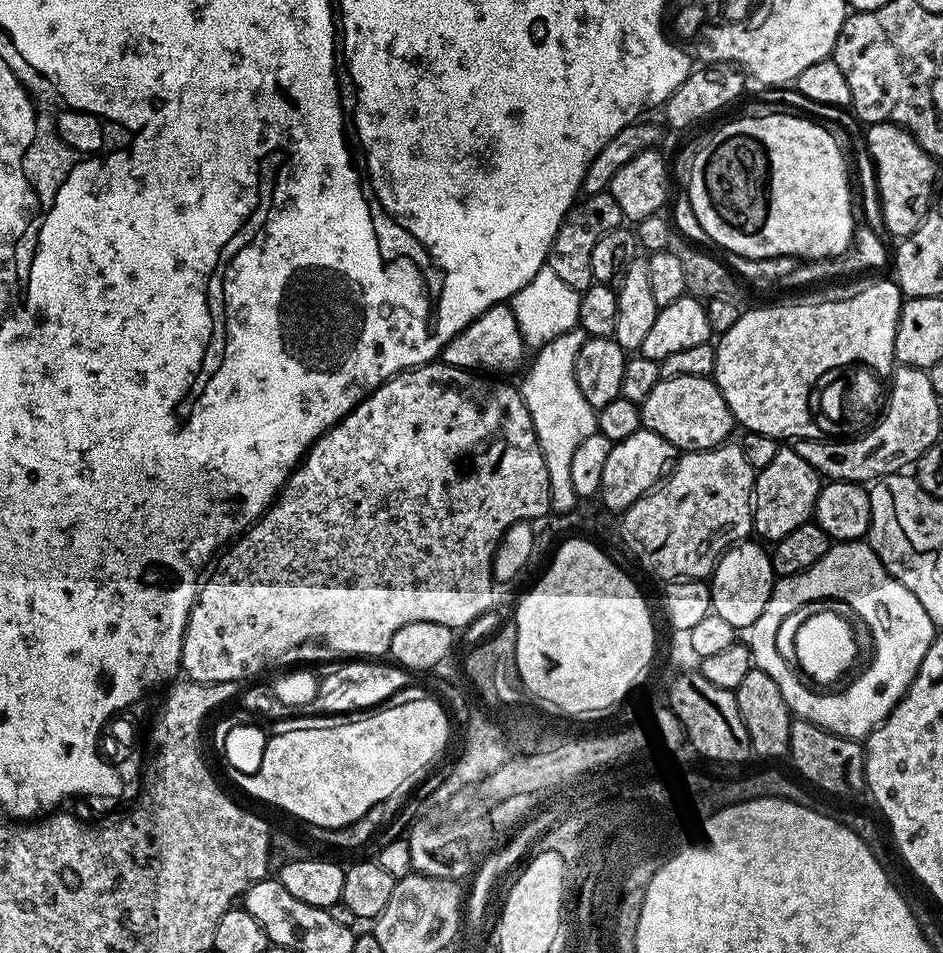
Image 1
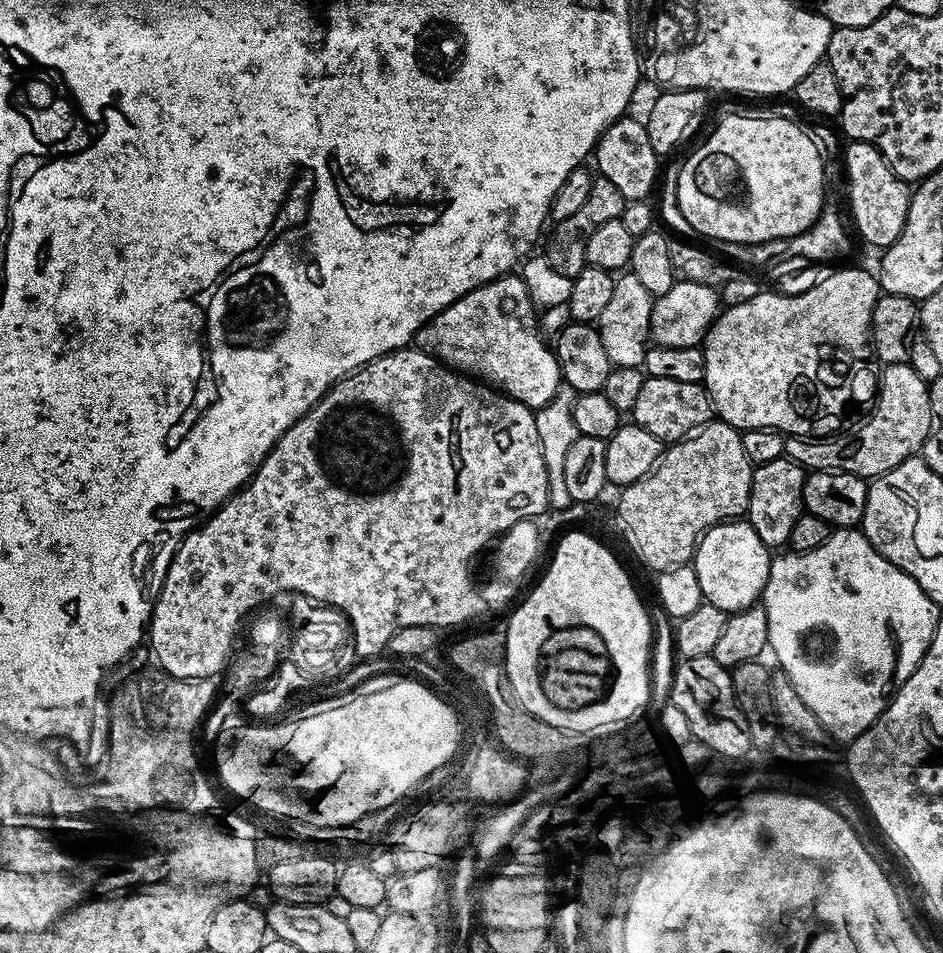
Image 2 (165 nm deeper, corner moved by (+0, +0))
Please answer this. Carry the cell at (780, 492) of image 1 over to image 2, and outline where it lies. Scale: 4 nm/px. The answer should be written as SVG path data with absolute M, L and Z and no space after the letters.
M785 455L774 462L757 464L753 467L746 519L750 526L754 526L754 534L762 538L762 542L769 550L780 550L787 545L790 530L794 530L794 522L798 522L798 518L804 512L802 486L805 475L806 469Z

